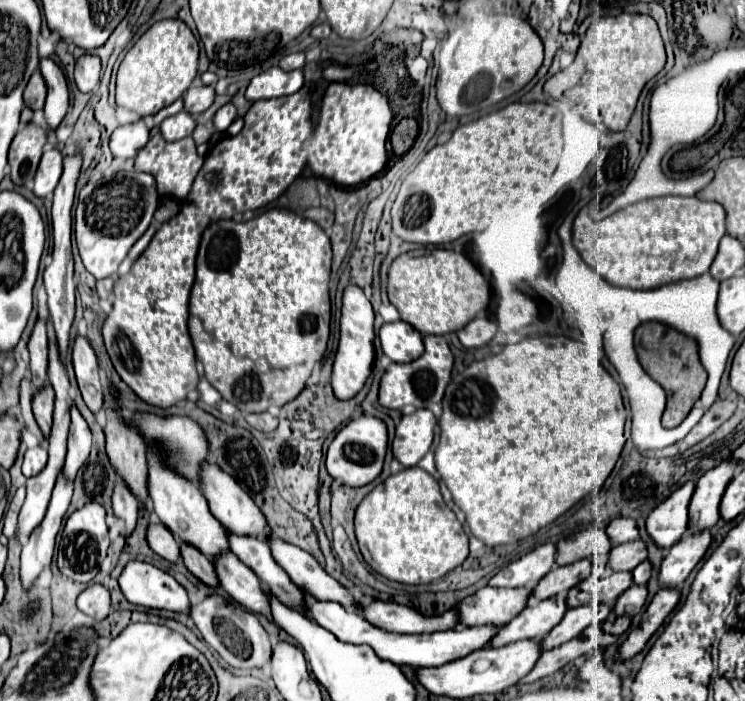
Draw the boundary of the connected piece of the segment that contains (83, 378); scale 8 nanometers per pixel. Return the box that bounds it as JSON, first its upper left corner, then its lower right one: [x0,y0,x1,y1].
[72,336,102,414]

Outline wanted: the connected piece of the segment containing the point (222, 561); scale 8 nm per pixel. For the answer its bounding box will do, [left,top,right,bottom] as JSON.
[214,552,274,624]

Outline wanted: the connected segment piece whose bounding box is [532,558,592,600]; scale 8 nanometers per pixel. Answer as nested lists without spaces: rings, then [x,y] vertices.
[[[584,558],[568,566],[554,566],[550,574],[546,574],[532,590],[536,600],[546,600],[554,594],[566,594],[572,586],[582,582],[592,574],[592,560]]]

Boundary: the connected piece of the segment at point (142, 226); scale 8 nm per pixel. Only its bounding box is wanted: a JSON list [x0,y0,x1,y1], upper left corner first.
[74,170,160,280]

